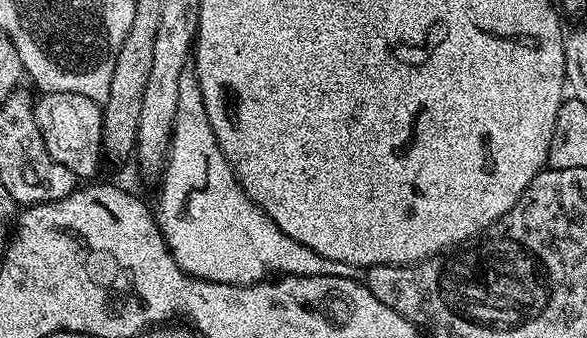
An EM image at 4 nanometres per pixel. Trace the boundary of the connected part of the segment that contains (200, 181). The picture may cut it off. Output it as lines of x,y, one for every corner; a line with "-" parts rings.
185,71
180,76
180,82
178,83
178,111
176,112
176,122
174,123
174,131
172,132
172,148
168,151
168,164
164,167
162,180
164,182
160,185
160,202
154,205
154,216
160,223
160,230
164,232
164,241
168,244
168,249
172,253
172,258
178,263
178,267
183,273
189,273
190,276
199,279
201,282
217,281
218,283
226,283
227,285
257,285
259,281
267,281
273,275
283,275
286,277
341,277
342,279
350,279
351,277
359,278
361,276
361,266
328,259
322,255
318,255
314,251
310,251
310,247
306,247
302,243
290,239
290,235
286,235
281,231
250,200
248,193
242,188
240,181
236,178
236,172
233,171
232,164
228,162
228,156
218,147
218,139
214,137
214,131
210,127
208,116
206,115
206,107
202,103
202,91
198,87
198,79
195,72
192,71

